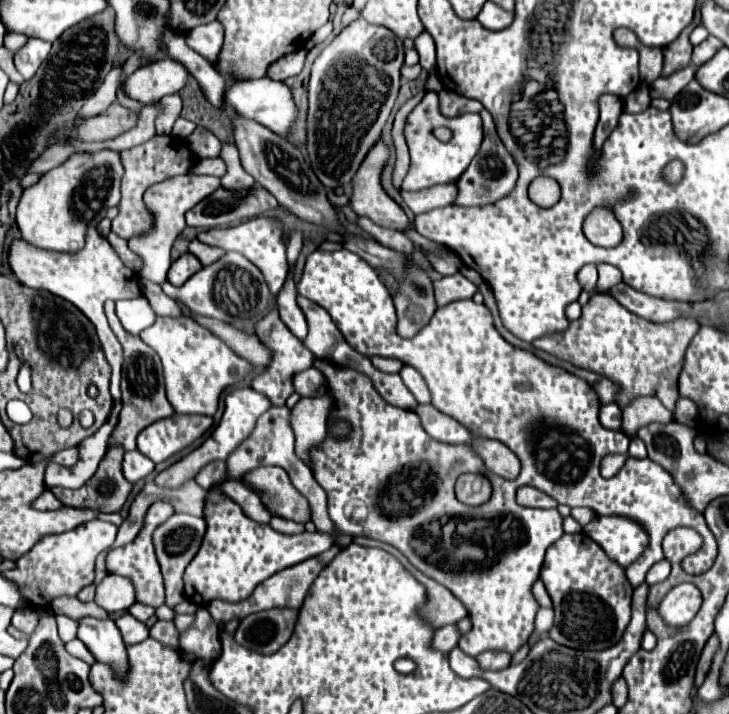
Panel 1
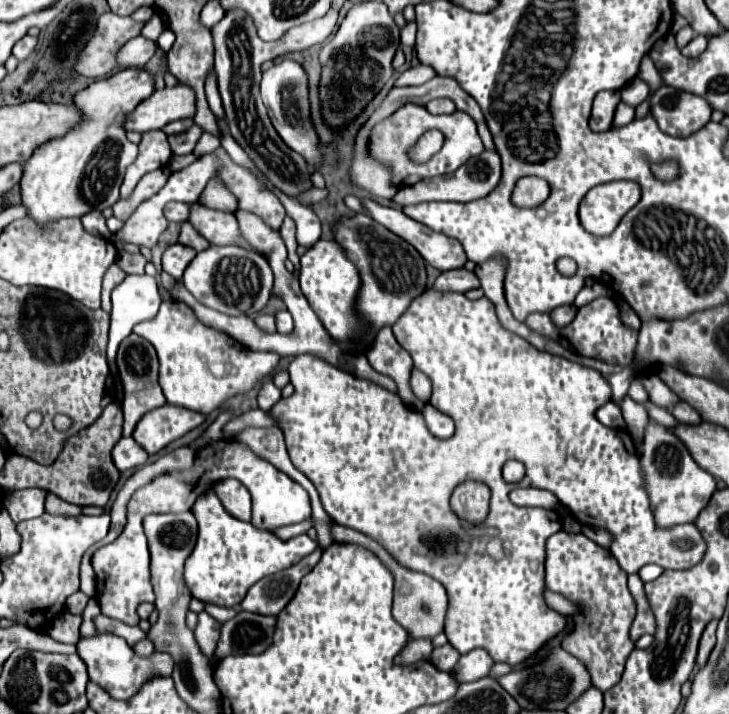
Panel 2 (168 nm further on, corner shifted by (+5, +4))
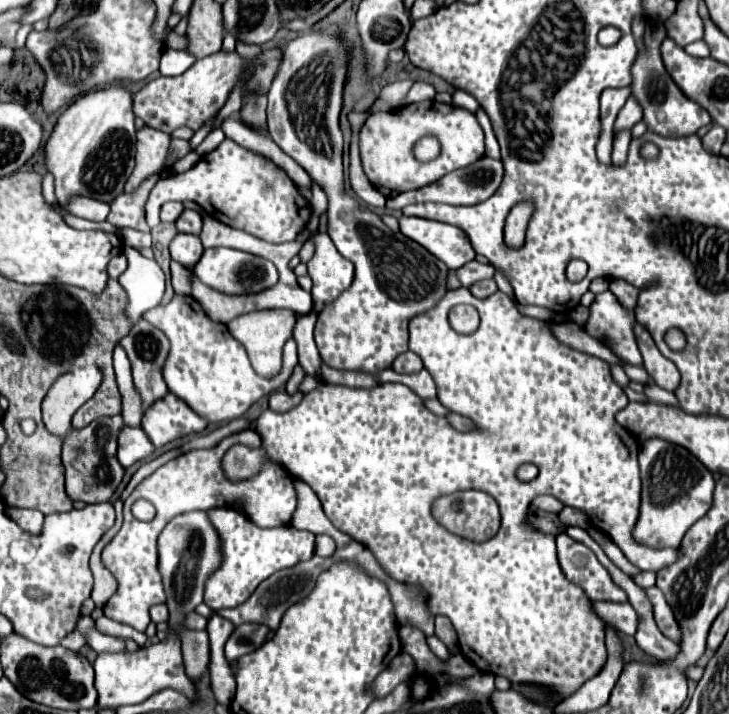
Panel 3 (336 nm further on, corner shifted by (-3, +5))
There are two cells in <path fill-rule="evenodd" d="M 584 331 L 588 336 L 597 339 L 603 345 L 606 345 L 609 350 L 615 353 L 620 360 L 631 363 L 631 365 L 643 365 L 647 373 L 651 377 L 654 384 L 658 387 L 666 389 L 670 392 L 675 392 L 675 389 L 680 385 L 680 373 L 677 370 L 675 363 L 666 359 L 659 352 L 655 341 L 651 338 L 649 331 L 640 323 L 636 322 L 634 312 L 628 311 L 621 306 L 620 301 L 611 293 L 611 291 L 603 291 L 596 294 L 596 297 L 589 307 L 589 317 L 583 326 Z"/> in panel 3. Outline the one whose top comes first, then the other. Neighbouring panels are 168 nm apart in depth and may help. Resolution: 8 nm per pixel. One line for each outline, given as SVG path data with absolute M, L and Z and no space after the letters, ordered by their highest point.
M607 290L596 294L583 329L588 336L612 350L620 360L641 366L642 356L634 334L635 323L634 312L624 309L617 297Z
M638 322L634 324L634 334L642 356L642 365L649 373L652 382L662 389L675 392L681 379L675 363L659 352L649 331Z

